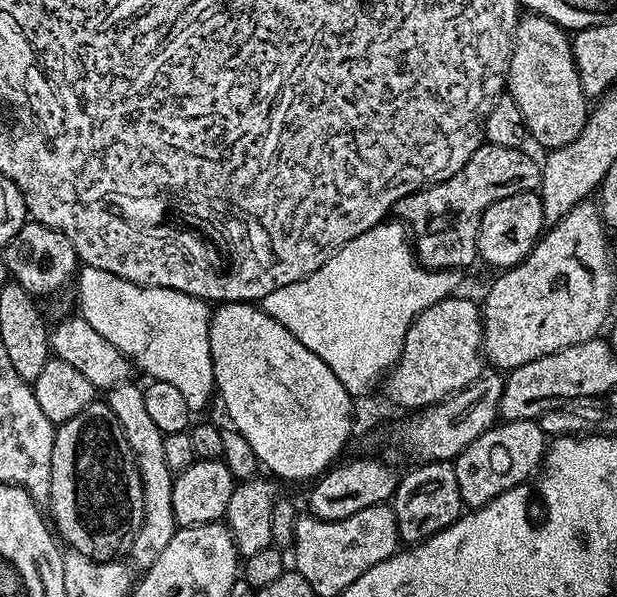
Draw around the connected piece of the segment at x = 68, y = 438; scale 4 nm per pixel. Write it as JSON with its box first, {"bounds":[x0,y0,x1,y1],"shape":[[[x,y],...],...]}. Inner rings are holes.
{"bounds":[49,402,144,563],"shape":[[[109,402],[89,403],[80,409],[80,413],[76,413],[76,417],[55,430],[49,507],[49,518],[57,538],[69,550],[78,551],[97,563],[117,560],[121,556],[118,554],[121,551],[123,554],[133,543],[144,517],[144,485],[140,481],[140,469],[128,445],[128,437],[124,437],[124,429],[120,429],[120,421],[116,421],[116,413],[112,413]]]}

